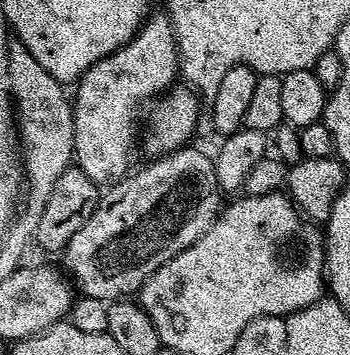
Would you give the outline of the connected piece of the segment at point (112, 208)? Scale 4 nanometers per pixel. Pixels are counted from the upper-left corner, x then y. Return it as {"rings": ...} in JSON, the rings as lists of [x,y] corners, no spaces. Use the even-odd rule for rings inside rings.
{"rings":[[[183,147],[173,153],[151,160],[142,170],[131,172],[120,181],[115,181],[110,189],[101,194],[96,211],[88,218],[88,223],[72,235],[64,250],[65,272],[80,290],[81,296],[100,299],[107,303],[121,301],[137,294],[142,284],[157,271],[161,265],[171,261],[180,251],[192,247],[200,235],[210,230],[224,205],[224,194],[218,188],[216,171],[211,154],[198,149]]]}

